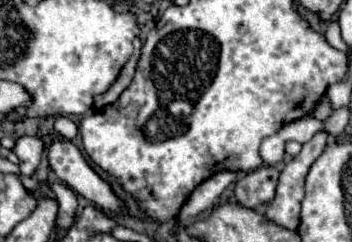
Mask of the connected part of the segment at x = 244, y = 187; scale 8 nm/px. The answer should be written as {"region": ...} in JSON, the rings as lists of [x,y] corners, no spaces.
{"region":[[[259,167],[255,173],[247,173],[239,177],[233,191],[235,199],[249,209],[257,209],[265,205],[275,193],[277,177],[279,171],[273,167]]]}

